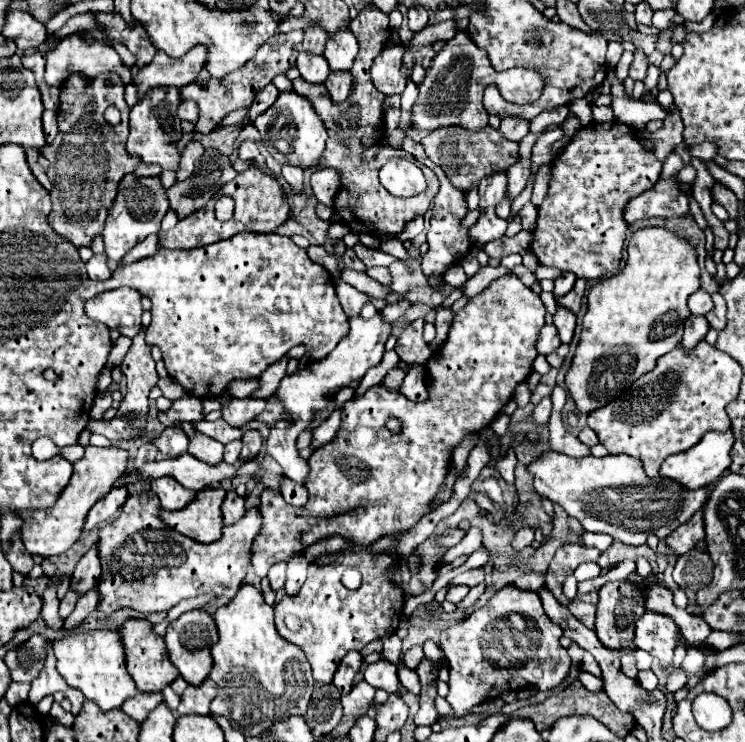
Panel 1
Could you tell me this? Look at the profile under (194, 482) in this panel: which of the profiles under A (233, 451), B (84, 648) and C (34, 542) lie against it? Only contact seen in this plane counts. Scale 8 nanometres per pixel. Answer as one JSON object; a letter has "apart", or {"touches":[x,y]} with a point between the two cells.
{"A":{"touches":[229,463]},"B":"apart","C":{"touches":[118,478]}}

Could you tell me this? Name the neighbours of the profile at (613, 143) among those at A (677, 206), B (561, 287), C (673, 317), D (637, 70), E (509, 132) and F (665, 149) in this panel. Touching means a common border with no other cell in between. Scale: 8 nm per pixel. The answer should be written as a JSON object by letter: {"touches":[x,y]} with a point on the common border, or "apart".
{"A":{"touches":[636,196]},"B":{"touches":[571,272]},"C":{"touches":[609,275]},"D":"apart","E":"apart","F":{"touches":[657,158]}}

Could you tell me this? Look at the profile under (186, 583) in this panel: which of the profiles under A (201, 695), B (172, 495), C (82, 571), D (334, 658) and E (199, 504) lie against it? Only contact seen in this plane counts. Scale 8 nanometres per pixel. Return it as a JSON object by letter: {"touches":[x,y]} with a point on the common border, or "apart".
{"A":"apart","B":{"touches":[156,495]},"C":{"touches":[99,564]},"D":{"touches":[255,535]},"E":{"touches":[188,536]}}

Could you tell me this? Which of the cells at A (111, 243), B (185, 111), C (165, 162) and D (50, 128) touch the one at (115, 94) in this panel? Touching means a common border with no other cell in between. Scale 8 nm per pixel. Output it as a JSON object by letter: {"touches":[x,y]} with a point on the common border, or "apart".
{"A":{"touches":[113,201]},"B":"apart","C":{"touches":[128,152]},"D":{"touches":[57,127]}}

